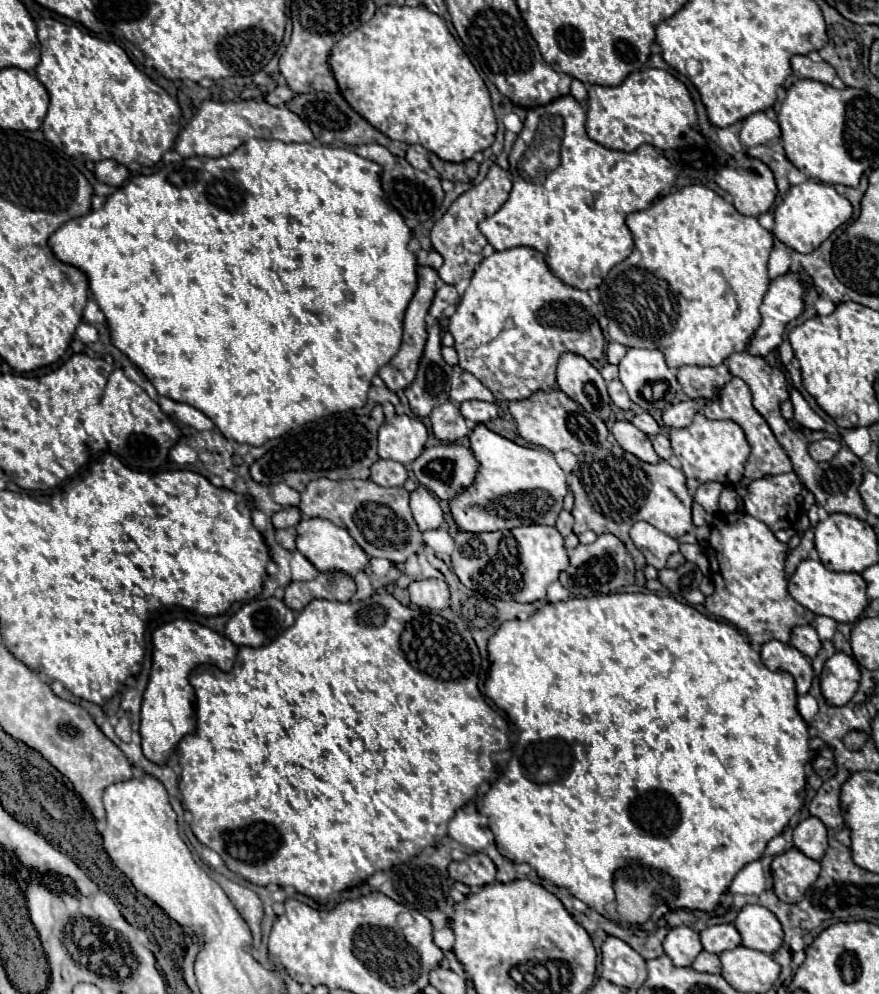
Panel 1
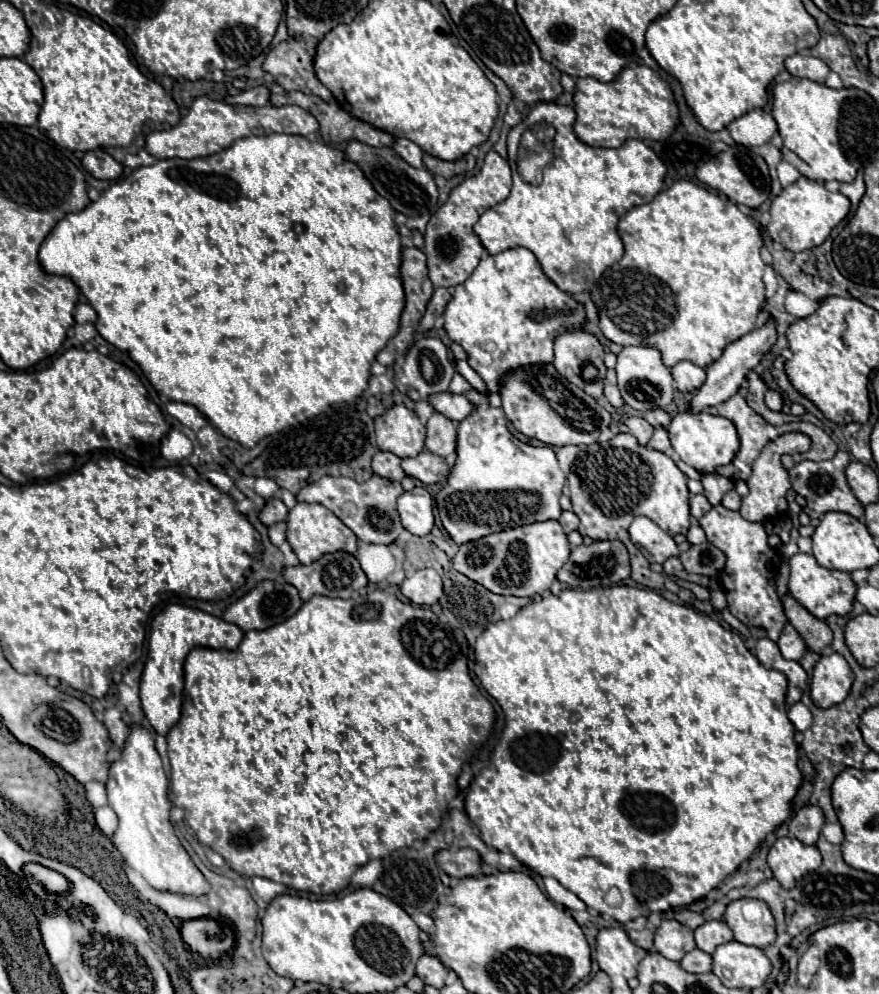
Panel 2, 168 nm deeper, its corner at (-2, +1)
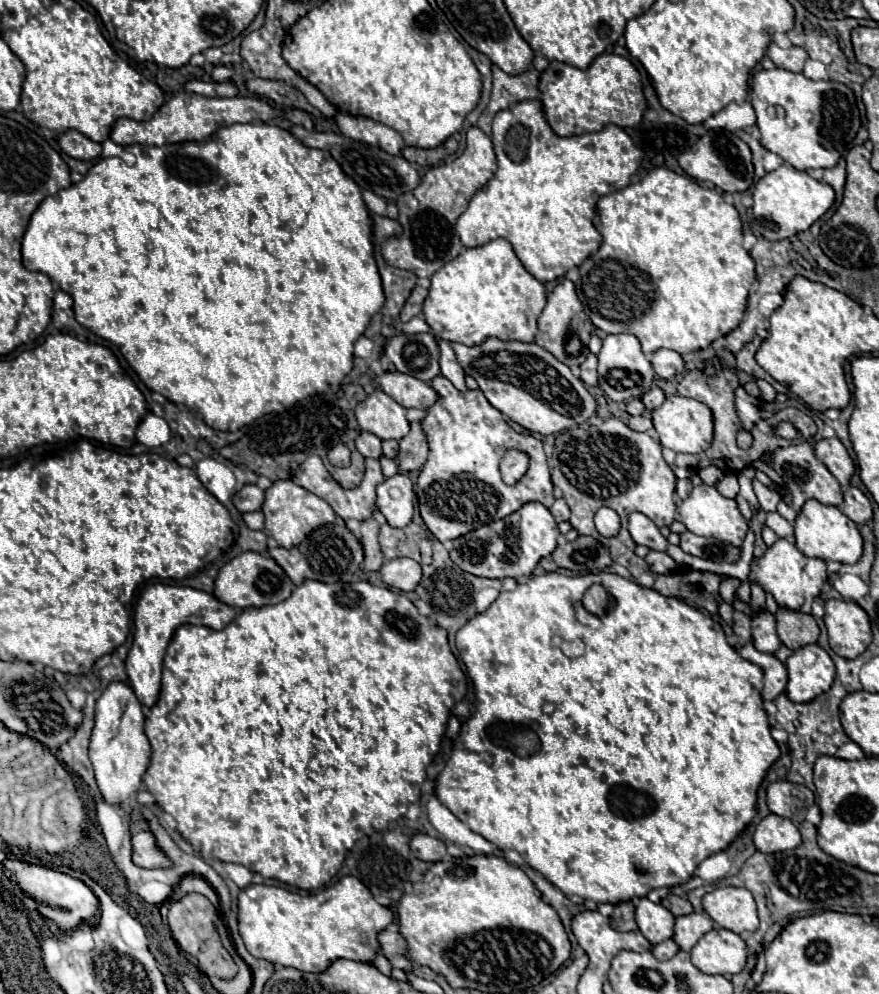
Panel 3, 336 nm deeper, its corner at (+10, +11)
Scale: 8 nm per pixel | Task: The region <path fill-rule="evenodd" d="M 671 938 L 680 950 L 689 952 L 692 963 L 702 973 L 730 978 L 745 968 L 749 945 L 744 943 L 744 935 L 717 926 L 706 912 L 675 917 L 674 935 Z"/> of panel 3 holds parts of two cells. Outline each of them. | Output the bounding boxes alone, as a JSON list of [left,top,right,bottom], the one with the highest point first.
[[671,912,715,952],[689,925,749,978]]

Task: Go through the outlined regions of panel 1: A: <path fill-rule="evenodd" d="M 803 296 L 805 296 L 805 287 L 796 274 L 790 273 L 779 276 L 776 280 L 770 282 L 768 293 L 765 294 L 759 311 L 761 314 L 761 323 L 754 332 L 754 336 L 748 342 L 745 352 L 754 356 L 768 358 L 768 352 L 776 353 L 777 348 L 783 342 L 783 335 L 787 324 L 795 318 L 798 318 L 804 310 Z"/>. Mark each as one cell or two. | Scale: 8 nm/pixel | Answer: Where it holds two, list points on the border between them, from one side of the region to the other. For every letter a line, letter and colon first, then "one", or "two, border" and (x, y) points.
A: one

